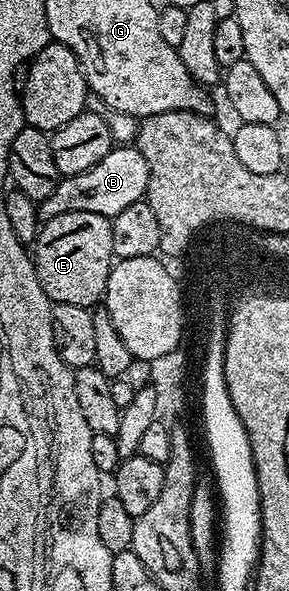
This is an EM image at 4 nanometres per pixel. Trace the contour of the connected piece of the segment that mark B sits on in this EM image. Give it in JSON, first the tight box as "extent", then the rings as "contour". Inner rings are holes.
{"extent":[37,146,149,221],"contour":[[[115,146],[108,155],[100,158],[100,162],[96,162],[96,166],[75,176],[61,177],[56,190],[37,205],[39,217],[48,221],[60,214],[87,212],[113,218],[145,197],[149,177],[148,162],[144,162],[144,154],[140,154],[137,147]]]}

